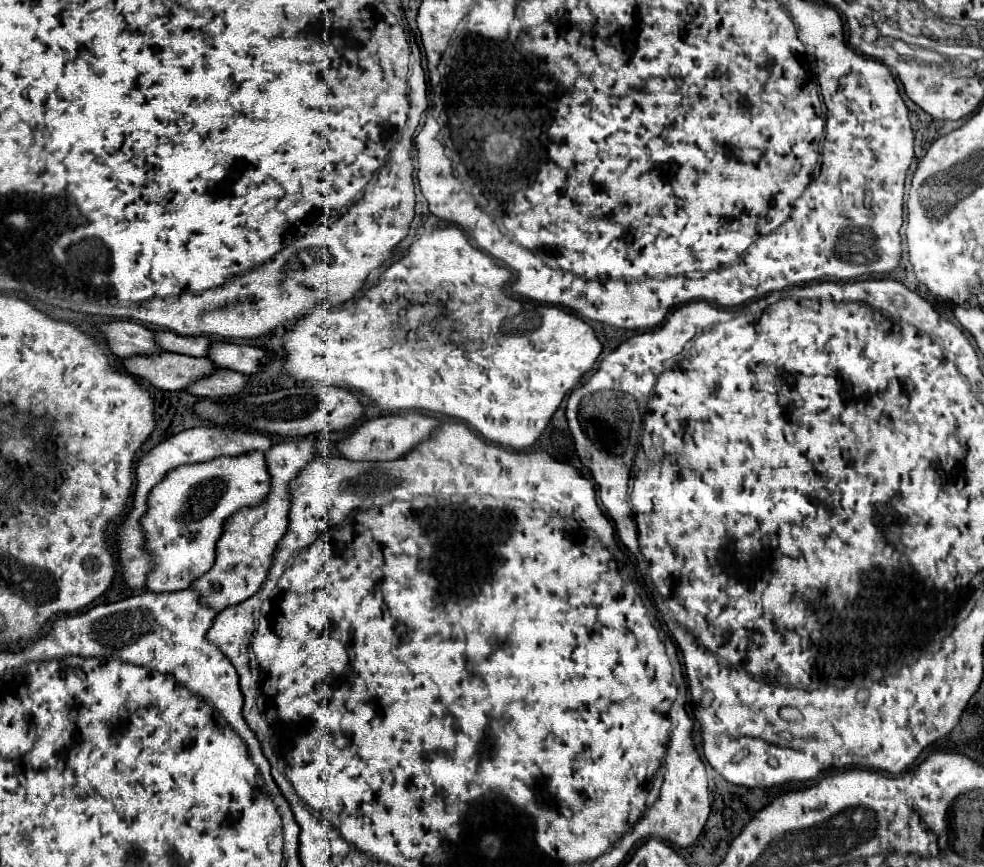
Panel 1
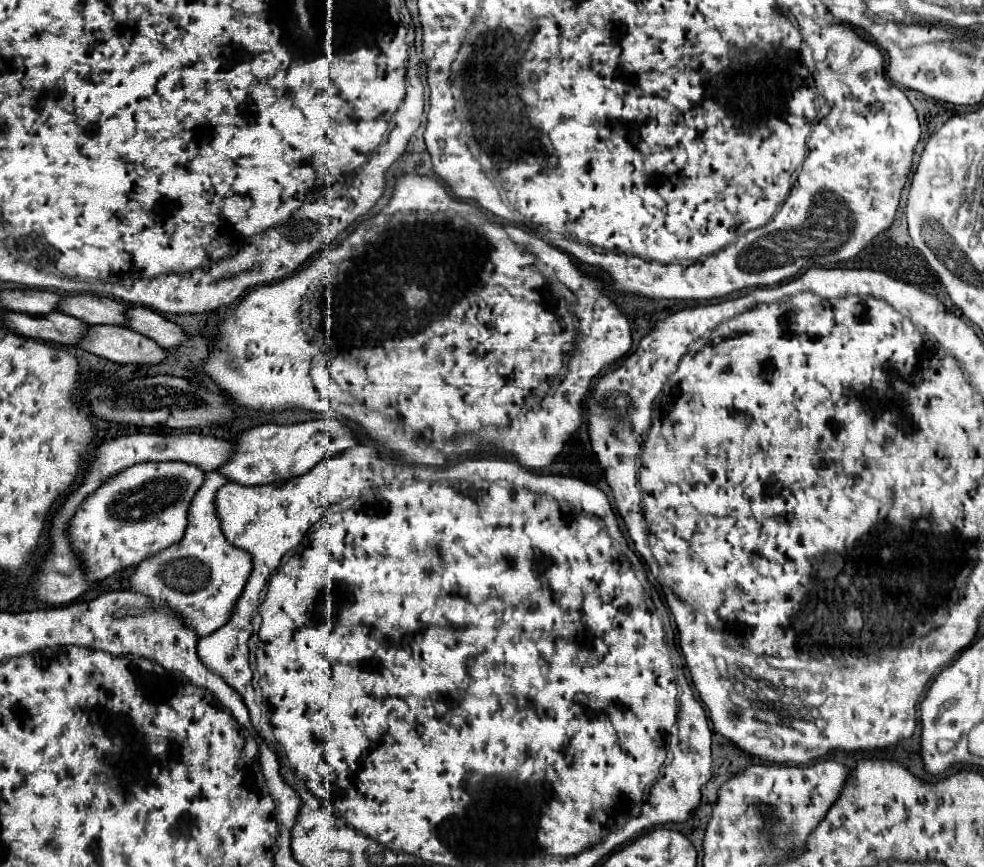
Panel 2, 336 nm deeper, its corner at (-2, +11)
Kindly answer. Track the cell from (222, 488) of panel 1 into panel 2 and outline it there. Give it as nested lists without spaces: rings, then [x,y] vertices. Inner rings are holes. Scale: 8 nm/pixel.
[[[139,463],[109,477],[73,515],[67,537],[91,581],[105,579],[119,569],[137,567],[145,557],[181,541],[187,507],[201,487],[205,473],[187,463]]]

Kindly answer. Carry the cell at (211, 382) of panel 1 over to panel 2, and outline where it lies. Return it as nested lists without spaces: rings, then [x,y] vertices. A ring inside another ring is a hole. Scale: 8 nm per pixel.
[[[95,325],[77,343],[77,347],[115,363],[153,365],[167,357],[167,351],[149,337],[119,325]]]

